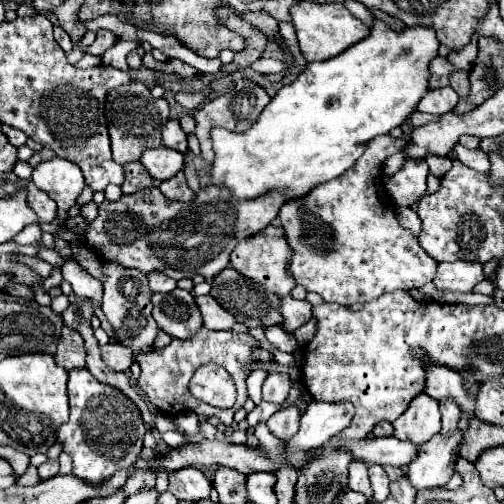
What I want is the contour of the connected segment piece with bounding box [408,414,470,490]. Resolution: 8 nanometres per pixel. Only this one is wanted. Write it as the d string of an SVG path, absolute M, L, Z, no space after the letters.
M462 414L458 432L452 436L436 434L432 440L418 448L418 458L408 466L408 478L416 490L426 490L432 486L444 486L458 460L458 444L460 436L468 426L470 414Z

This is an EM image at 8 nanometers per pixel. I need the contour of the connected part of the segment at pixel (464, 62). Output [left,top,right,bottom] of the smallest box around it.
[447,35,479,71]

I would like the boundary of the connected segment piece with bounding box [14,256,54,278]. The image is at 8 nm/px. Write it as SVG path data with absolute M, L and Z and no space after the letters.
M14 256L14 260L28 264L32 270L34 270L37 274L40 274L43 278L47 278L54 269L52 265L44 262L44 260L38 257Z

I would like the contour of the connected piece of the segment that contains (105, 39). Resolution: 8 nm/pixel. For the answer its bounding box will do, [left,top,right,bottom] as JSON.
[86,30,118,56]

